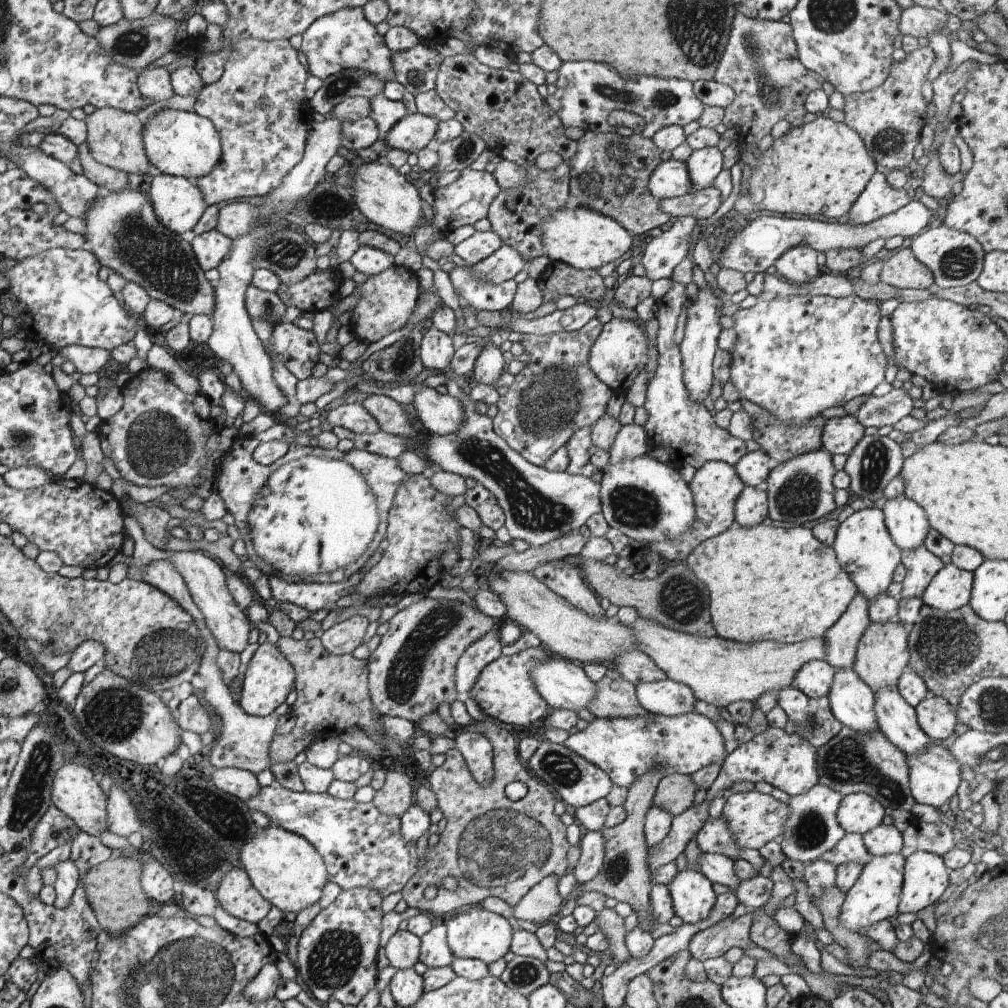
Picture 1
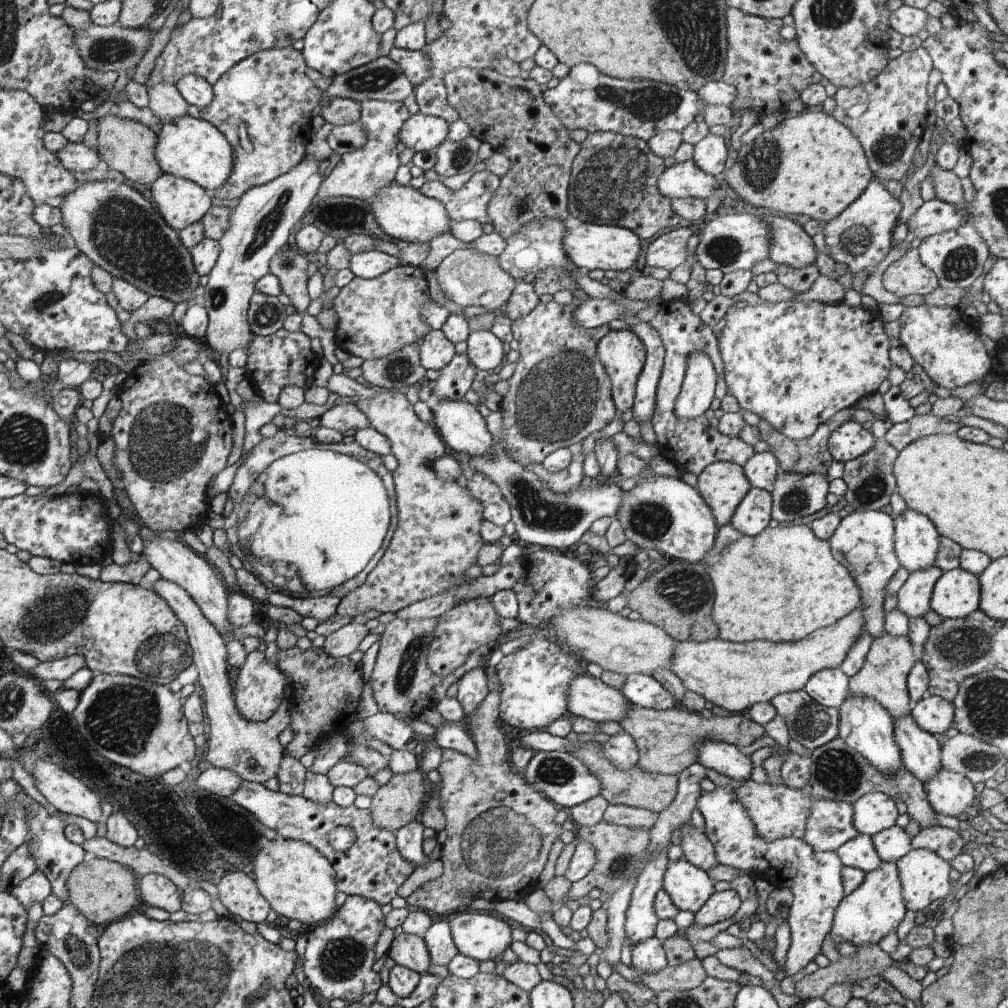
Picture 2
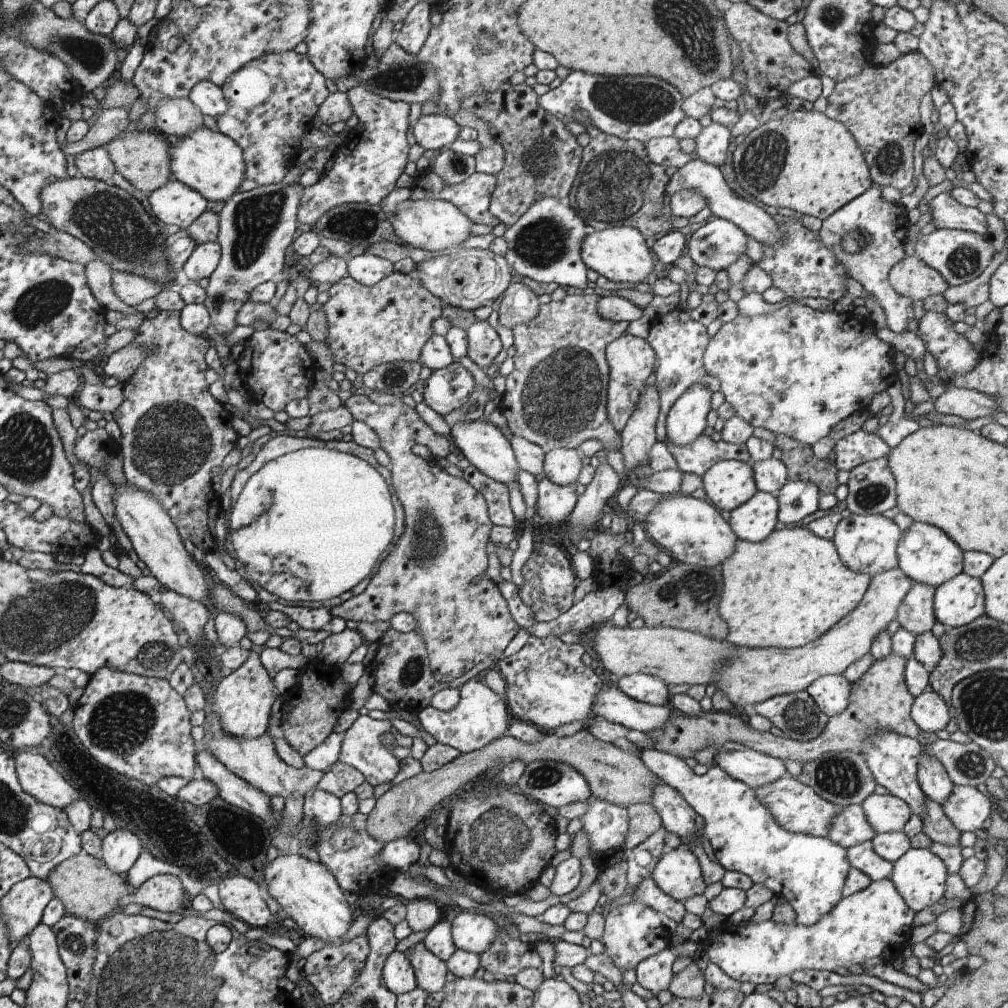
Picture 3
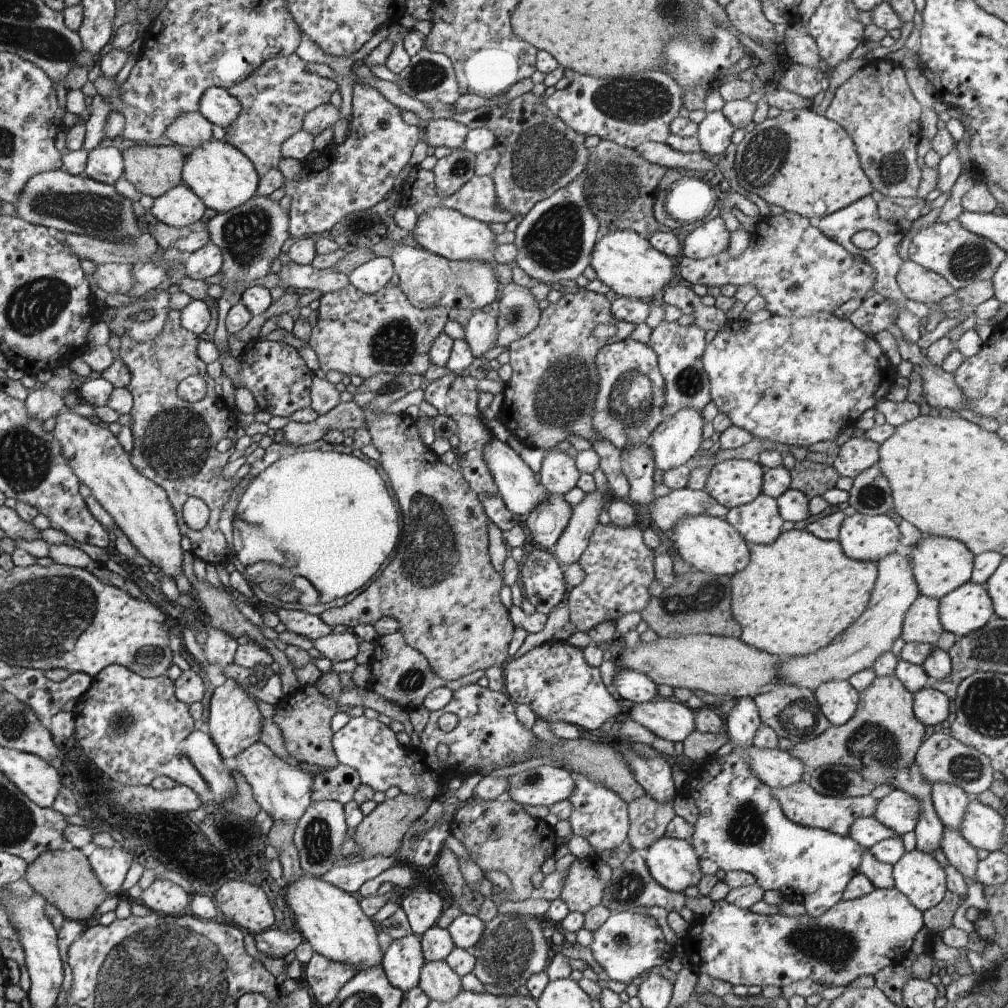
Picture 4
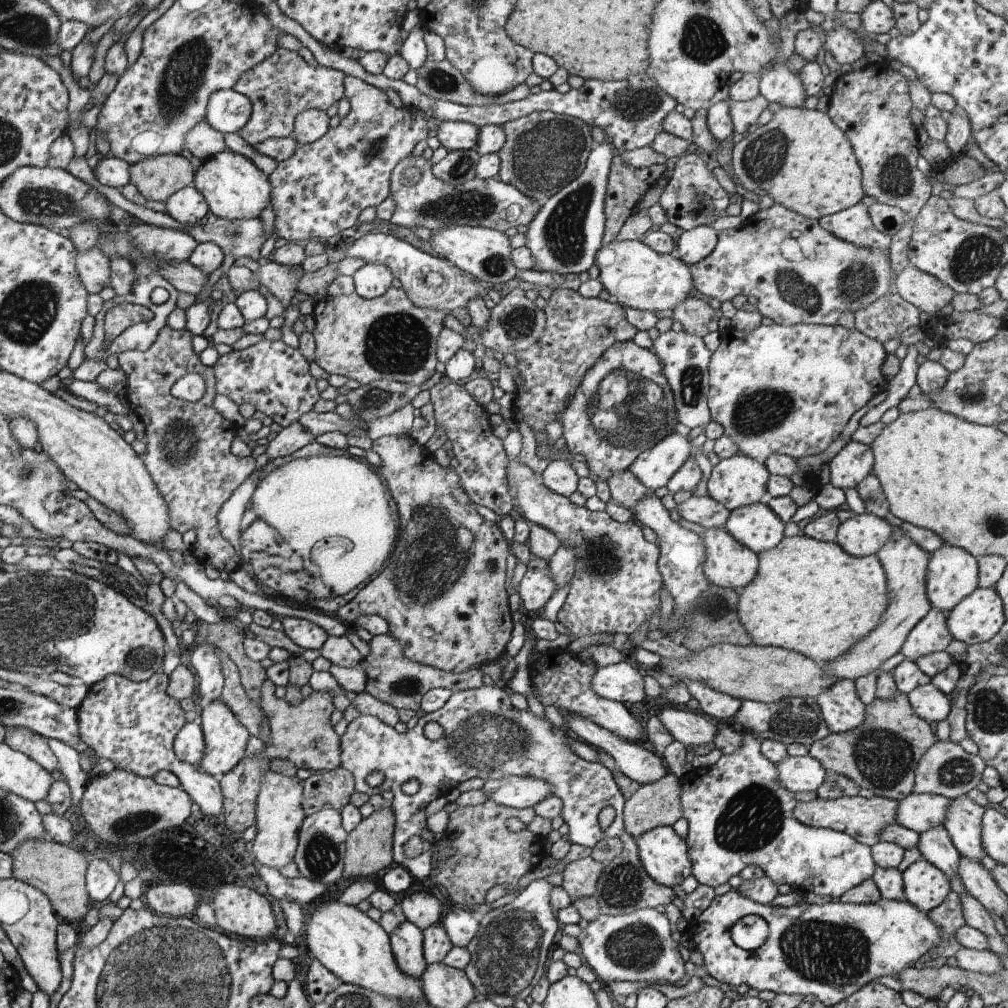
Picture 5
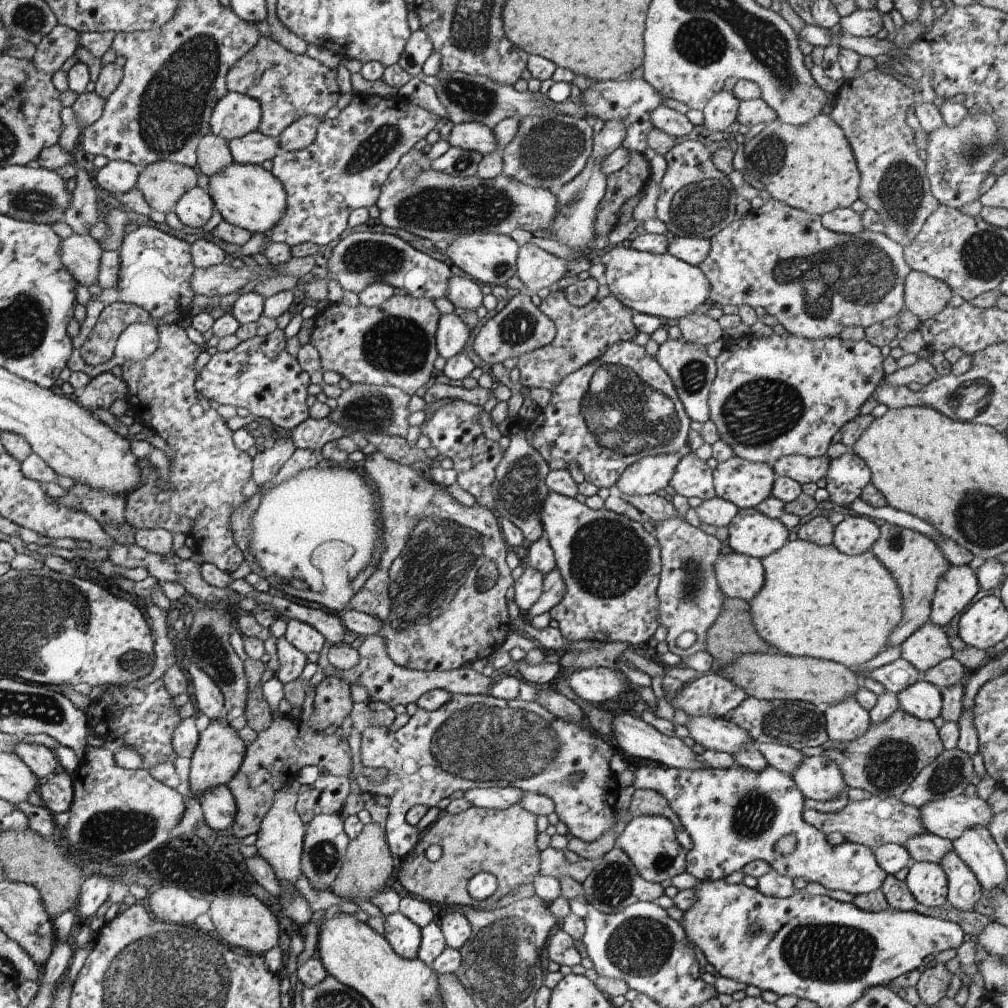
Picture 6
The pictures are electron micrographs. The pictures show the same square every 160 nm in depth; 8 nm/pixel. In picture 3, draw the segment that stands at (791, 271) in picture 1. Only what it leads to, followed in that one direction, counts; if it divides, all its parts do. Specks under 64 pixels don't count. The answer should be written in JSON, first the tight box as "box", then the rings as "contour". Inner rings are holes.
{"box":[665,159,782,246],"contour":[[[699,159],[690,160],[688,164],[676,170],[672,178],[669,178],[665,193],[672,195],[676,192],[682,192],[682,190],[694,190],[694,192],[702,194],[706,198],[706,205],[712,211],[712,217],[725,219],[736,224],[746,235],[750,234],[754,240],[758,240],[761,244],[774,246],[774,244],[780,242],[782,234],[780,234],[778,223],[775,223],[774,218],[768,212],[764,212],[762,208],[758,208],[756,204],[740,198],[726,184],[720,168]]]}

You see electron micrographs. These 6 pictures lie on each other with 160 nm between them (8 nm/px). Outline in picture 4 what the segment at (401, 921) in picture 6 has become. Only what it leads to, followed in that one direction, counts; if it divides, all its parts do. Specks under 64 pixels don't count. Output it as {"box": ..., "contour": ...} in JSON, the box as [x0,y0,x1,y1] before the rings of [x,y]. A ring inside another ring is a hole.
{"box":[382,933,425,992],"contour":[[[411,933],[393,940],[383,954],[382,967],[392,986],[409,992],[419,986],[425,962],[422,939]]]}

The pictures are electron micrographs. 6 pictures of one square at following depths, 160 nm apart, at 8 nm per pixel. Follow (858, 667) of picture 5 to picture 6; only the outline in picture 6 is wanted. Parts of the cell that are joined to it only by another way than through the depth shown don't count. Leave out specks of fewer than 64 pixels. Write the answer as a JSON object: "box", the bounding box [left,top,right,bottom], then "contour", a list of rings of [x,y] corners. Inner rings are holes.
{"box":[872,520,950,648],"contour":[[[887,520],[879,529],[880,536],[872,545],[872,552],[897,582],[903,604],[902,618],[899,625],[892,629],[886,648],[898,647],[925,622],[929,621],[932,599],[938,581],[950,563],[944,558],[934,541],[921,532],[890,524]]]}

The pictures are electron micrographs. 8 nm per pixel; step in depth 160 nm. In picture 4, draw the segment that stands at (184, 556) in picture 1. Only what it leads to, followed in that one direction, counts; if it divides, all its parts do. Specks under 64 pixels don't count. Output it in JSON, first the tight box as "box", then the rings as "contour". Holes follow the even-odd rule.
{"box":[52,407,183,579],"contour":[[[67,407],[59,410],[52,434],[60,442],[68,466],[72,467],[80,482],[90,488],[94,498],[140,555],[150,560],[165,576],[176,579],[183,572],[183,534],[164,488],[136,470],[130,456],[120,446],[120,440],[108,428],[94,424]]]}

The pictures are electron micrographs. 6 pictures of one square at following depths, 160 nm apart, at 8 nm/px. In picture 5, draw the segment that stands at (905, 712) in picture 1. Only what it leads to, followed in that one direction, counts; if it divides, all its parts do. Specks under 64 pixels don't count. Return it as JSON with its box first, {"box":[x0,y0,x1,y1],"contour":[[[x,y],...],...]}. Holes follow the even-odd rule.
{"box":[944,795,988,864],"contour":[[[966,795],[950,799],[950,802],[944,827],[952,844],[964,858],[982,864],[984,856],[988,856],[982,844],[982,818],[986,808],[978,806]]]}

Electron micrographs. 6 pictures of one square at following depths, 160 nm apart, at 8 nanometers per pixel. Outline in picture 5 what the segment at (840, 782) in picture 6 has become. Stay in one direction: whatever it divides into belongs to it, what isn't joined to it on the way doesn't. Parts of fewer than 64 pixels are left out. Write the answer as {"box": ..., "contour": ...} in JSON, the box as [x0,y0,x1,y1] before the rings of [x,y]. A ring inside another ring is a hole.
{"box":[775,755,826,792],"contour":[[[811,755],[786,756],[775,764],[778,780],[789,792],[813,792],[826,780],[826,768]]]}

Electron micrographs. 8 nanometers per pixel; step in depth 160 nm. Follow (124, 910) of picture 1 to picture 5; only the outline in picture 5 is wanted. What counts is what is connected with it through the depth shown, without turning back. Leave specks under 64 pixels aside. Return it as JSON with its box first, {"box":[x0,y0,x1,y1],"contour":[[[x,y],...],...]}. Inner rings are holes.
{"box":[9,840,93,922],"contour":[[[26,840],[16,846],[14,852],[10,852],[9,855],[14,860],[12,877],[38,887],[43,894],[46,894],[61,920],[68,922],[80,920],[88,914],[90,908],[93,908],[91,896],[86,892],[86,882],[84,882],[84,874],[87,874],[86,860],[80,852],[74,852],[72,848],[56,844],[51,840],[44,842]]]}

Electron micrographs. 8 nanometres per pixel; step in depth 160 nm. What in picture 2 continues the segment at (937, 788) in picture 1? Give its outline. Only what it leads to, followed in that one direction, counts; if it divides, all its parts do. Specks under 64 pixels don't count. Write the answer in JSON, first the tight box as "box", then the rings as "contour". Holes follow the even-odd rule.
{"box":[924,766,978,818],"contour":[[[943,766],[936,778],[924,782],[924,790],[936,813],[960,818],[964,813],[971,816],[975,811],[972,806],[978,797],[974,784]]]}

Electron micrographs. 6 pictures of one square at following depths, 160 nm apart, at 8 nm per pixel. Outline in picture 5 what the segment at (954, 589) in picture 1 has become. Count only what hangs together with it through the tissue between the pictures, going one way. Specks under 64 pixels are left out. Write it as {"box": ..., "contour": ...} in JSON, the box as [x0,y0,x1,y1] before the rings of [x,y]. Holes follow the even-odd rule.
{"box":[947,587,1005,645],"contour":[[[978,587],[950,610],[947,628],[957,641],[974,645],[992,640],[1005,622],[1000,596],[992,588]]]}

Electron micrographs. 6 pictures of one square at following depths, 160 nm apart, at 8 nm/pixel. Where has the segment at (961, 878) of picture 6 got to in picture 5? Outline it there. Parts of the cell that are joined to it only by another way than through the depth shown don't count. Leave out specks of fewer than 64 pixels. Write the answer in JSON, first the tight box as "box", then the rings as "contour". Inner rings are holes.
{"box":[918,826,960,881],"contour":[[[944,826],[930,828],[920,834],[918,849],[922,858],[936,866],[950,881],[955,876],[960,876],[960,852],[952,844],[952,840]]]}

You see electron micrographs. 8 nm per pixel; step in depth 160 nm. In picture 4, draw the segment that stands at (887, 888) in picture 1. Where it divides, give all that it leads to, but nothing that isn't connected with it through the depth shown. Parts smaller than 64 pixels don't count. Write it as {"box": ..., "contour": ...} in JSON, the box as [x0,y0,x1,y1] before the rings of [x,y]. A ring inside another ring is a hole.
{"box":[683,887,924,989],"contour":[[[895,887],[890,890],[875,888],[868,896],[856,900],[841,899],[824,914],[813,918],[803,916],[761,916],[749,909],[738,908],[725,899],[714,902],[708,916],[695,921],[683,939],[684,961],[699,976],[709,975],[716,980],[743,986],[776,986],[784,988],[802,980],[814,980],[825,989],[848,987],[855,979],[874,975],[882,968],[900,965],[911,952],[914,939],[924,928],[923,912],[910,903]]]}

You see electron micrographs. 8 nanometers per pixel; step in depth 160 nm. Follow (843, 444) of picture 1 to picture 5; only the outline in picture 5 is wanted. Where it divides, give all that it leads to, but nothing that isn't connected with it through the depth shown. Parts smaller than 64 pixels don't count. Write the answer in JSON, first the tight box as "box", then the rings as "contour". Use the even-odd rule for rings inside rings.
{"box":[828,441,873,491],"contour":[[[850,441],[828,465],[832,486],[844,491],[856,488],[873,473],[872,449],[866,444]]]}

